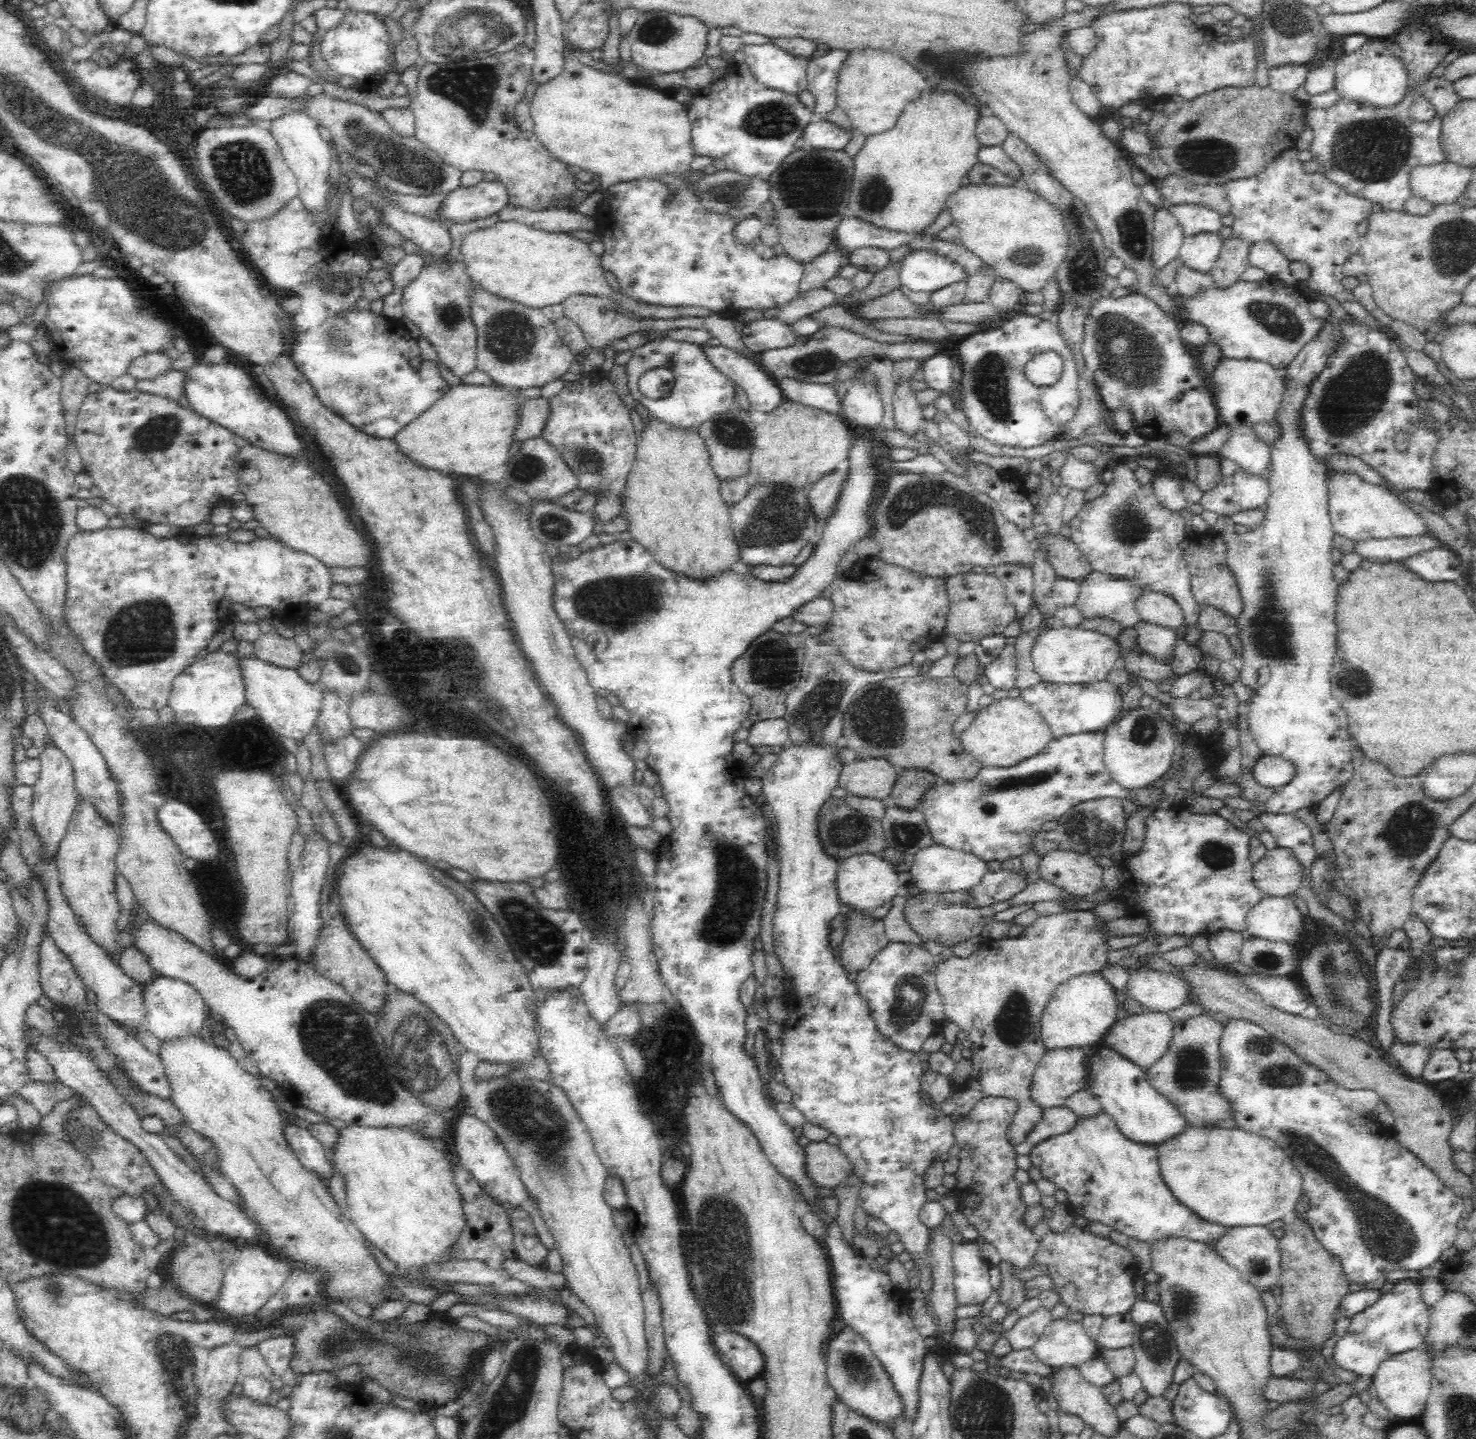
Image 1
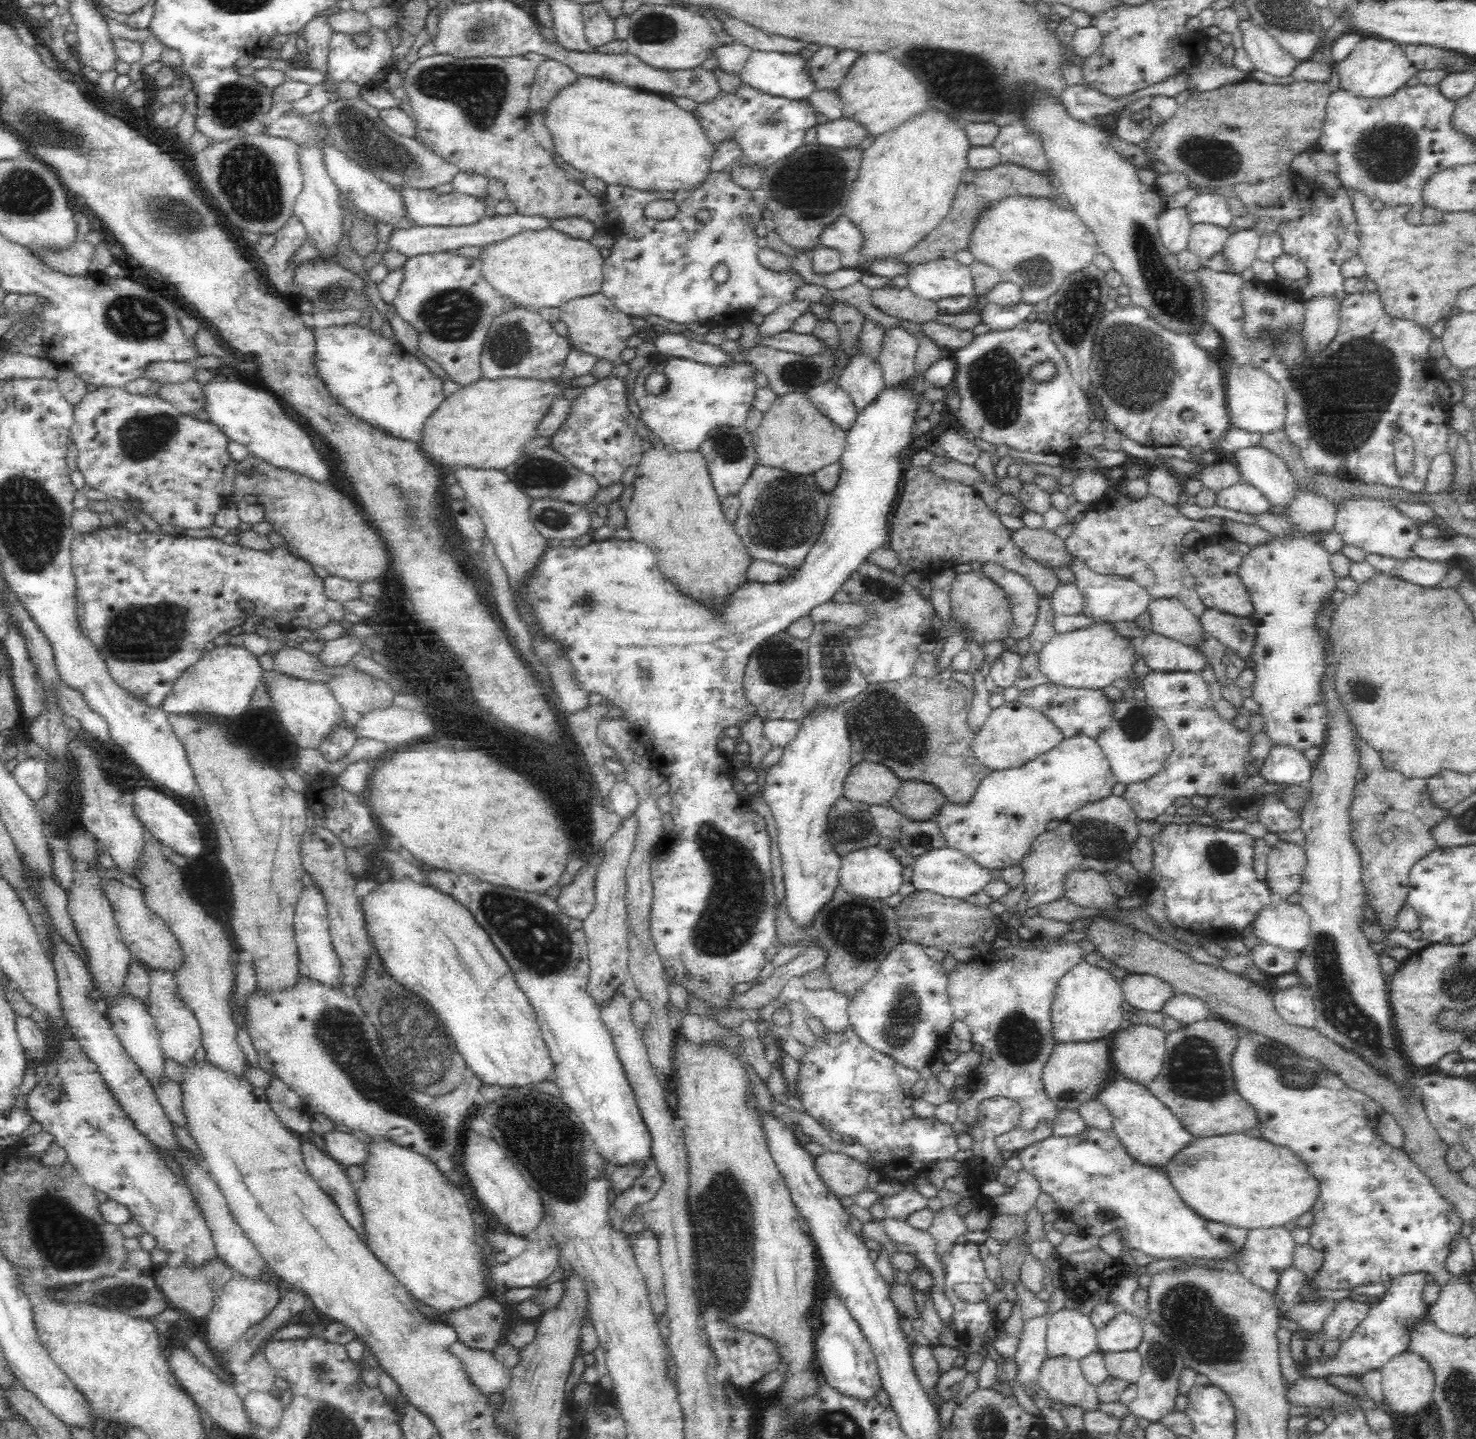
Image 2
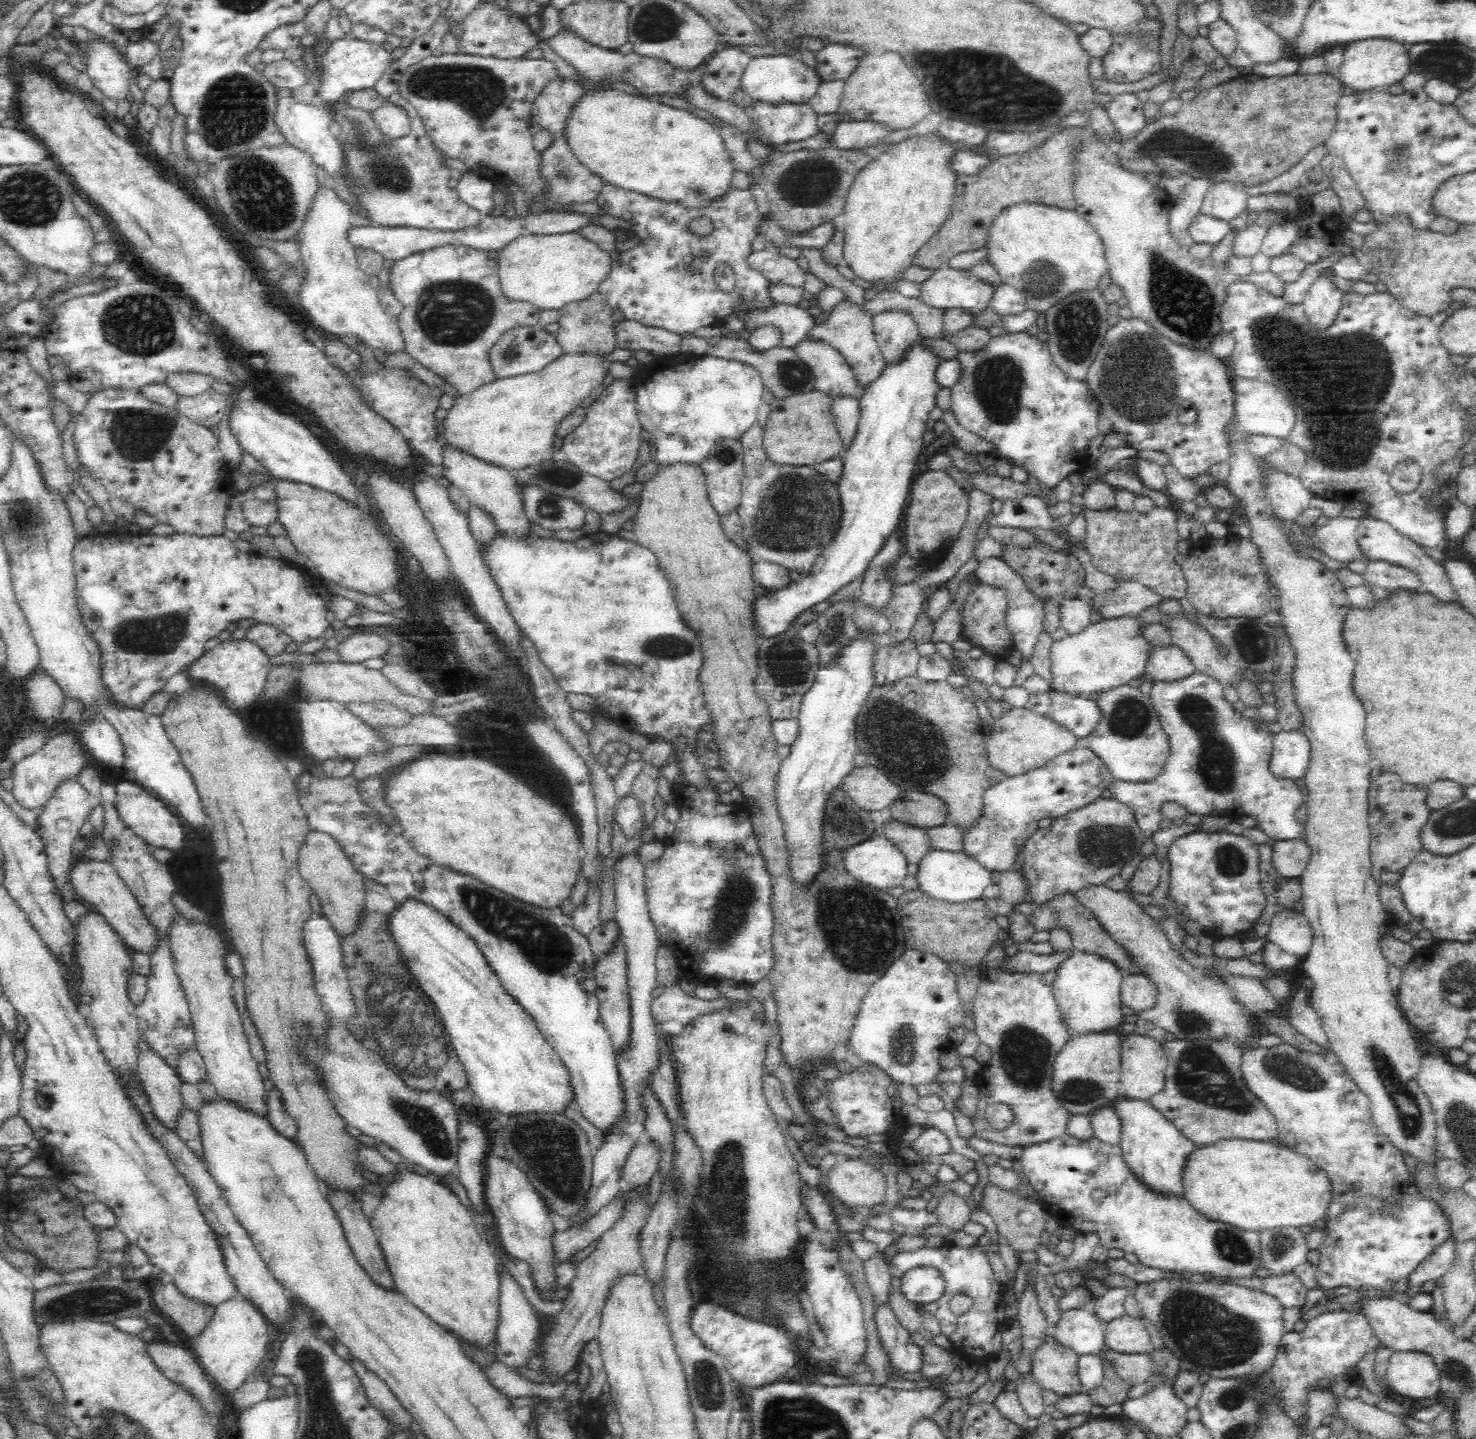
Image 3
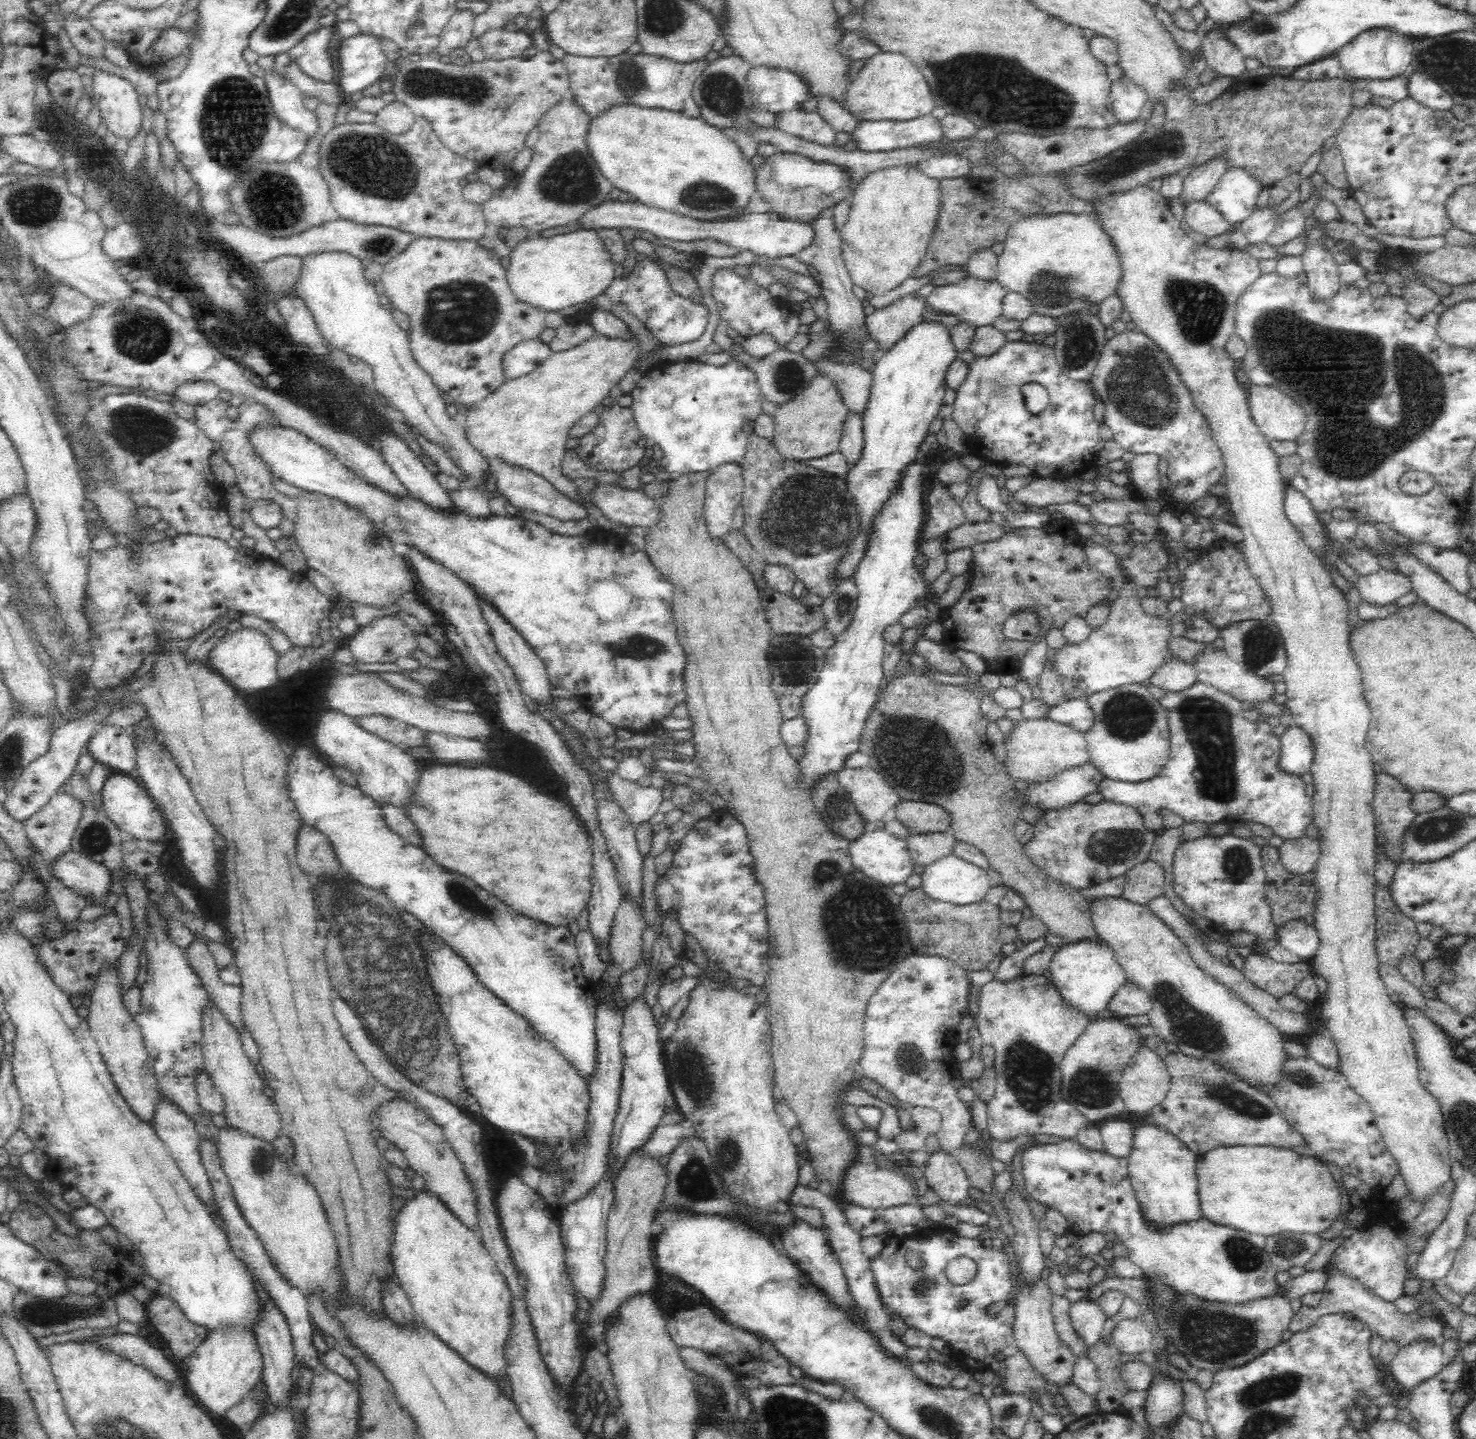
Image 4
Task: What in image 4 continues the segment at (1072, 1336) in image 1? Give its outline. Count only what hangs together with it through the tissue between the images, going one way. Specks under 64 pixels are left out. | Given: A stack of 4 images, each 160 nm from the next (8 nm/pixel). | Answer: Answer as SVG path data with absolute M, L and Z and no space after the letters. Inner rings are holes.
M1082 1298L1071 1303L1069 1317L1075 1333L1083 1341L1086 1349L1101 1340L1100 1333L1107 1316L1097 1302Z

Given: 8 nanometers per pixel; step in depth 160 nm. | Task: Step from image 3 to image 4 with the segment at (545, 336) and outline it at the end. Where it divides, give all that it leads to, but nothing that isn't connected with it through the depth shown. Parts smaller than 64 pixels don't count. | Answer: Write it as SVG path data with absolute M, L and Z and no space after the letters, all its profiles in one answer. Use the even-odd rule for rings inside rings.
M539 338L517 342L502 355L501 367L506 379L530 374L552 354L549 343Z

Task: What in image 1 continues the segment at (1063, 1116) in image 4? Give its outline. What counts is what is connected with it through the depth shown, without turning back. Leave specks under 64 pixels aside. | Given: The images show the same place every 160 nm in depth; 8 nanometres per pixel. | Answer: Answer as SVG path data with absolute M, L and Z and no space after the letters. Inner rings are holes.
M1075 910L1075 911L1062 911L1060 914L1049 914L1046 916L1039 916L1034 923L1030 924L1030 926L1026 926L1024 930L1022 930L1022 934L1017 938L1002 938L1002 939L989 939L982 938L979 942L979 945L976 947L976 952L974 954L970 954L970 956L966 958L959 958L956 956L952 956L948 958L945 962L938 964L935 971L935 983L938 990L938 995L940 995L940 1001L942 1008L942 1015L944 1015L945 1020L948 1022L953 1022L956 1026L959 1026L960 1029L964 1030L967 1034L967 1037L970 1042L972 1042L972 1046L970 1046L971 1050L971 1058L972 1061L972 1071L970 1077L965 1081L963 1085L957 1087L953 1090L951 1097L954 1099L956 1108L955 1112L960 1115L965 1115L972 1112L976 1103L982 1098L986 1097L1004 1097L1010 1098L1013 1101L1016 1101L1016 1110L1013 1112L1011 1116L1011 1122L1009 1123L1009 1127L1007 1128L1007 1137L1010 1139L1010 1142L1015 1145L1019 1142L1022 1142L1027 1134L1034 1128L1035 1124L1041 1119L1043 1109L1039 1106L1036 1106L1029 1097L1029 1086L1032 1082L1034 1070L1036 1070L1036 1066L1038 1062L1040 1062L1043 1054L1047 1051L1040 1040L1040 1021L1042 1013L1044 1012L1044 1008L1046 1008L1046 1004L1050 1001L1052 994L1057 990L1057 986L1060 986L1062 982L1066 982L1070 978L1075 978L1076 976L1081 976L1082 974L1095 974L1100 973L1102 968L1106 966L1108 963L1108 958L1106 958L1108 952L1110 952L1110 944L1108 944L1108 940L1112 938L1110 934L1108 934L1108 920L1104 920L1104 918L1100 918L1094 910Z

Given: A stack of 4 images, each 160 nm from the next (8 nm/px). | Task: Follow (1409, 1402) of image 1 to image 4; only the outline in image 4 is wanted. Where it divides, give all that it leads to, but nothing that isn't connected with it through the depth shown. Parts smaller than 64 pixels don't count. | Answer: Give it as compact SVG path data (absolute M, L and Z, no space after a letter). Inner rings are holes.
M1422 1341L1399 1347L1389 1370L1398 1386L1410 1392L1432 1380L1445 1365L1441 1347Z

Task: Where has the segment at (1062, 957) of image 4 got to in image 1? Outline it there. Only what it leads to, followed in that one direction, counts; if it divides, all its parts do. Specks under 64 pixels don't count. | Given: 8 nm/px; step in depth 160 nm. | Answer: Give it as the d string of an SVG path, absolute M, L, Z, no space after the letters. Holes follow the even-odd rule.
M1082 974L1057 986L1040 1021L1040 1040L1047 1051L1081 1049L1102 1042L1103 1034L1116 1020L1118 1010L1114 988L1102 974Z

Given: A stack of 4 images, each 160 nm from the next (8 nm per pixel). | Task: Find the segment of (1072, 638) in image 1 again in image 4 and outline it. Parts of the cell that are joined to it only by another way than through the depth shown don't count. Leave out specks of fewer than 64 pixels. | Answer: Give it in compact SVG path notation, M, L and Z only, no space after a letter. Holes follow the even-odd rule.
M1123 576L1125 582L1123 583L1122 587L1122 594L1118 596L1118 600L1116 602L1112 602L1110 605L1110 613L1108 615L1107 620L1102 624L1102 626L1098 626L1098 628L1094 628L1090 631L1090 634L1080 642L1075 643L1066 643L1063 644L1059 649L1056 649L1056 656L1054 656L1054 668L1056 672L1059 674L1060 680L1062 682L1062 686L1065 690L1065 695L1069 698L1080 698L1080 697L1089 697L1091 694L1096 694L1098 692L1102 692L1103 690L1110 690L1116 688L1117 686L1124 686L1128 684L1136 684L1142 682L1148 682L1149 678L1152 676L1156 667L1159 667L1161 663L1163 663L1168 658L1173 658L1174 656L1169 651L1167 647L1166 641L1167 638L1177 631L1177 633L1181 630L1181 627L1178 626L1180 629L1176 630L1175 628L1172 629L1172 626L1168 625L1169 619L1160 618L1159 616L1150 616L1146 614L1146 611L1142 608L1140 601L1134 596L1134 588L1138 588L1134 582L1128 582L1126 580L1126 576Z

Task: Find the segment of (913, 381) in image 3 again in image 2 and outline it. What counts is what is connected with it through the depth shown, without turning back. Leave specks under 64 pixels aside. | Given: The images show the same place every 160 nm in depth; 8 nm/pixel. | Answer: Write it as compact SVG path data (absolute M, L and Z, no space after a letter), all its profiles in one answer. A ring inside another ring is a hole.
M894 388L894 390L882 390L878 398L857 414L854 426L847 430L846 447L840 458L841 474L838 485L829 495L828 514L826 522L820 536L810 547L802 564L797 566L795 574L788 575L780 582L742 582L730 596L726 598L724 604L708 605L699 599L682 594L674 588L672 582L668 580L658 580L658 568L654 560L650 558L652 551L641 542L630 538L628 540L618 540L611 536L609 539L588 543L582 547L566 547L561 544L558 547L550 547L540 558L539 565L536 566L535 574L524 588L524 598L532 603L532 611L536 615L540 629L544 630L550 637L558 639L564 645L566 654L576 667L576 679L589 693L599 693L609 700L612 705L616 705L624 711L624 718L630 723L629 730L632 737L644 744L646 754L650 756L652 768L658 770L668 783L668 794L671 796L671 816L674 827L665 833L654 845L654 855L650 865L651 879L653 886L652 910L650 912L651 934L657 952L662 960L667 978L676 986L682 986L688 995L698 998L712 1014L722 1014L724 1010L732 1007L732 1000L736 998L734 986L740 982L754 982L766 964L765 950L773 946L776 938L775 931L775 909L776 902L774 887L772 884L772 867L770 867L770 834L766 827L766 820L750 809L747 799L742 799L732 786L732 778L735 777L735 765L728 760L726 754L718 749L718 742L722 742L726 734L724 730L734 727L742 727L745 722L752 720L756 716L756 707L747 700L745 690L742 685L746 664L750 654L766 638L774 636L785 630L797 618L807 615L815 606L829 602L840 589L840 586L847 581L851 574L858 570L870 552L879 546L887 544L888 536L888 516L892 503L898 493L898 488L902 482L902 474L905 467L900 462L901 451L907 449L913 442L916 434L914 430L914 418L918 404L920 404L920 394L910 388Z

